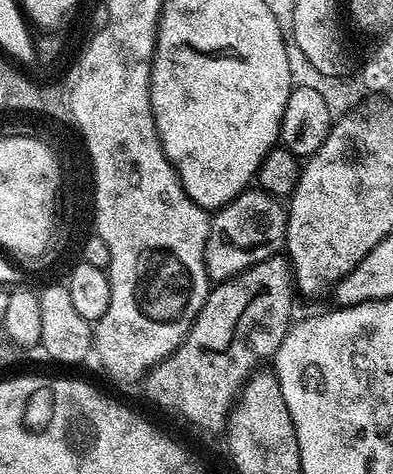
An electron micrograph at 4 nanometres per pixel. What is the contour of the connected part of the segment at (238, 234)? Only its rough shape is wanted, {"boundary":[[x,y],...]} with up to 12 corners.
{"boundary":[[242,191],[210,216],[207,278],[222,281],[287,241],[284,204]]}

